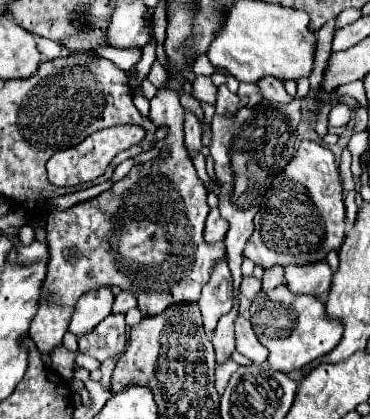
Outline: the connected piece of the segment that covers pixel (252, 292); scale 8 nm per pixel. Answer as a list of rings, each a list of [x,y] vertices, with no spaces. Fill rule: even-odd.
[[[249,276],[249,278],[243,278],[239,292],[241,292],[243,296],[247,296],[249,300],[255,300],[255,296],[261,292],[261,282],[259,282],[257,278],[253,278],[253,276]]]

